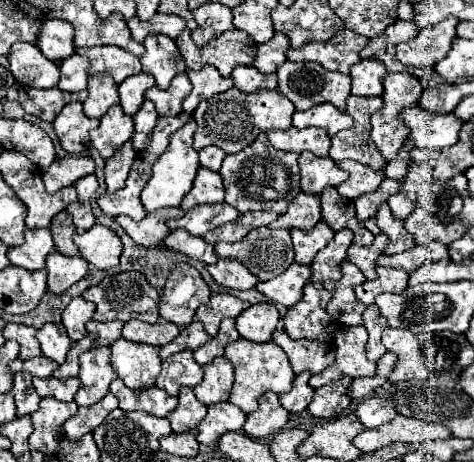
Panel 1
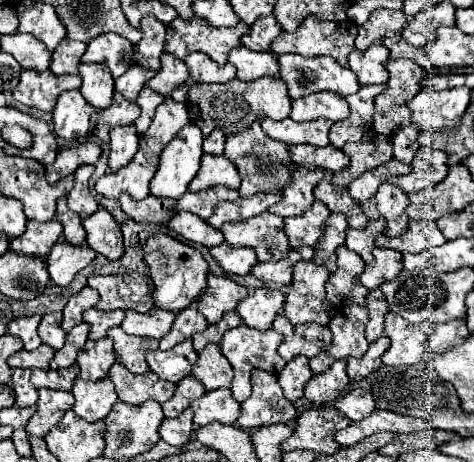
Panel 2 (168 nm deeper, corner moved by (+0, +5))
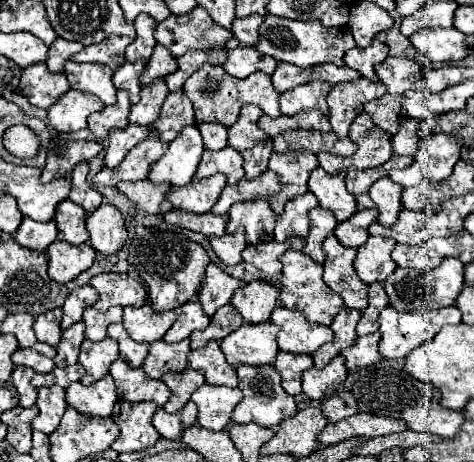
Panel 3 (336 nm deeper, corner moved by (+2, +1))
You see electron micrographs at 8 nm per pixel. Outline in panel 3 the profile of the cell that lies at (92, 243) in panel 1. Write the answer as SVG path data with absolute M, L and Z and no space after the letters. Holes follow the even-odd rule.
M102 203L88 219L86 219L86 229L90 233L92 247L98 253L112 255L122 249L126 241L126 227L124 227L124 217L122 213L110 205Z

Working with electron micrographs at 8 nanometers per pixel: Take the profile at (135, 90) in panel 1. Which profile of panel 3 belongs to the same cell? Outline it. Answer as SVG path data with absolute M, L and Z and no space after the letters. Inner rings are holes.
M124 61L124 65L120 65L112 77L114 87L128 91L132 103L140 101L140 73L142 73L142 69L144 69L144 63L140 63L140 61L136 61L136 63Z

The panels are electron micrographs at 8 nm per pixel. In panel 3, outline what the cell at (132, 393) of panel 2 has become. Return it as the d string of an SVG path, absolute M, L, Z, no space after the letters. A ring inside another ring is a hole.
M122 359L112 363L110 375L114 377L116 391L122 401L154 401L162 407L170 397L170 391L162 381L148 377L142 369L134 369Z

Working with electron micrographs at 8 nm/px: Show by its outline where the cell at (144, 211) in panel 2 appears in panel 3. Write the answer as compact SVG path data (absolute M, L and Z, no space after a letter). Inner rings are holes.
M144 179L144 181L134 181L134 183L122 181L116 187L148 213L166 213L172 209L172 203L166 199L170 185L152 185L152 181Z

